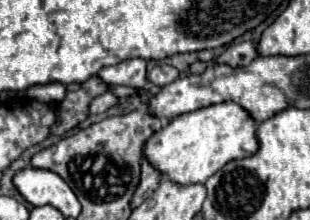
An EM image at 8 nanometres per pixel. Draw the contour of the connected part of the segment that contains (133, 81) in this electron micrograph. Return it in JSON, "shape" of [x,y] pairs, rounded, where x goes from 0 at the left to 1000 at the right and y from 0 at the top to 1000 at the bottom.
{"shape":[[[426,264],[400,273],[374,300],[335,300],[316,327],[316,355],[342,382],[400,382],[400,391],[432,391],[432,400],[477,400],[490,427],[510,418],[494,382],[477,382],[471,364],[474,282],[458,264]]]}

